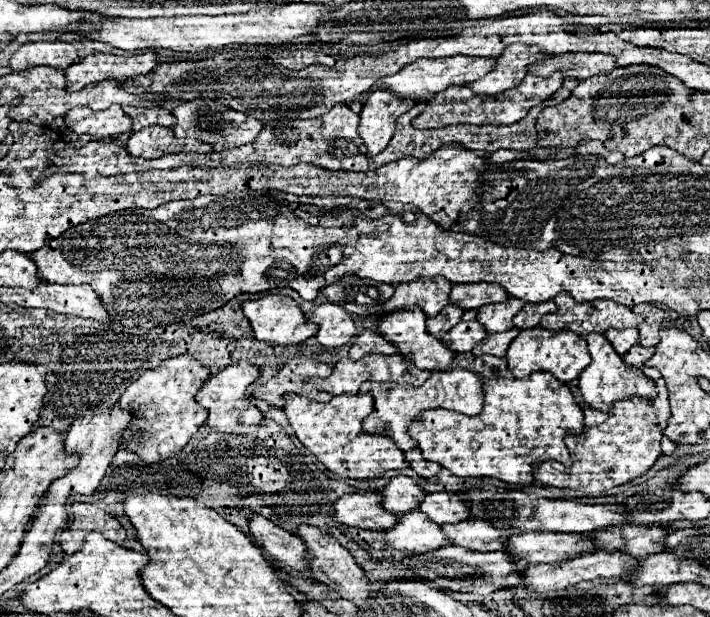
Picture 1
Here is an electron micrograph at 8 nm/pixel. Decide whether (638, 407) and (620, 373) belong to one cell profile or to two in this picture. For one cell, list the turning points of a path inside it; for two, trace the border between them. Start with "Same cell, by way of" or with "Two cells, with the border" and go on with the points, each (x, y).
Two cells, with the border (589, 407), (605, 411), (615, 401), (623, 400), (624, 398), (644, 397), (654, 399), (657, 396), (655, 381)

